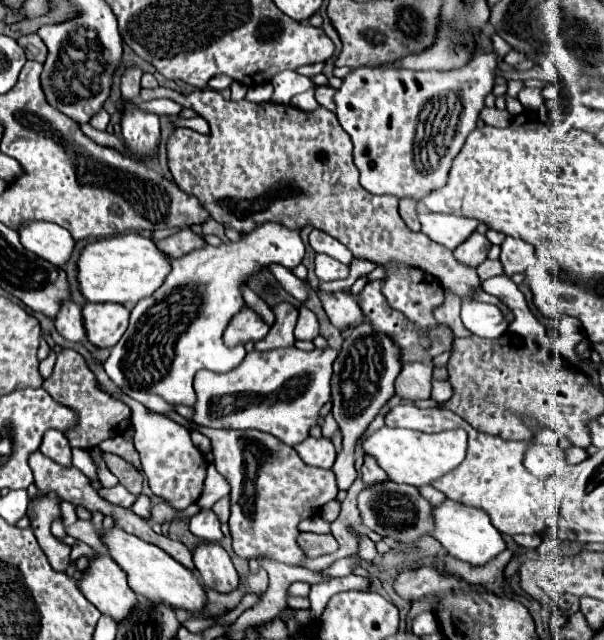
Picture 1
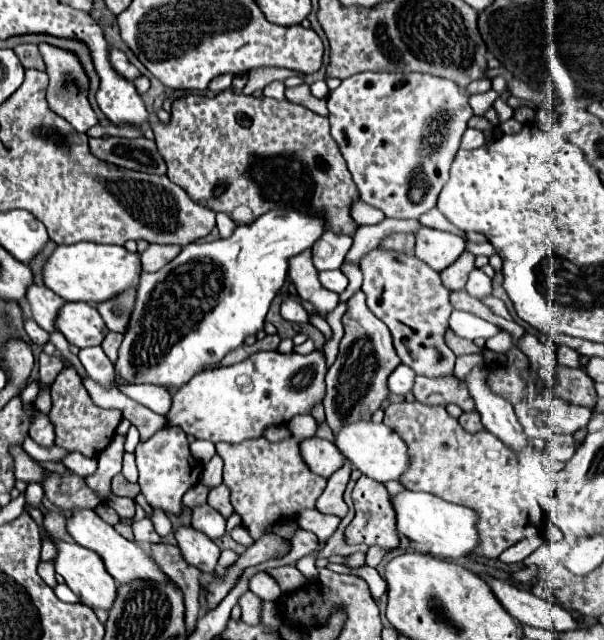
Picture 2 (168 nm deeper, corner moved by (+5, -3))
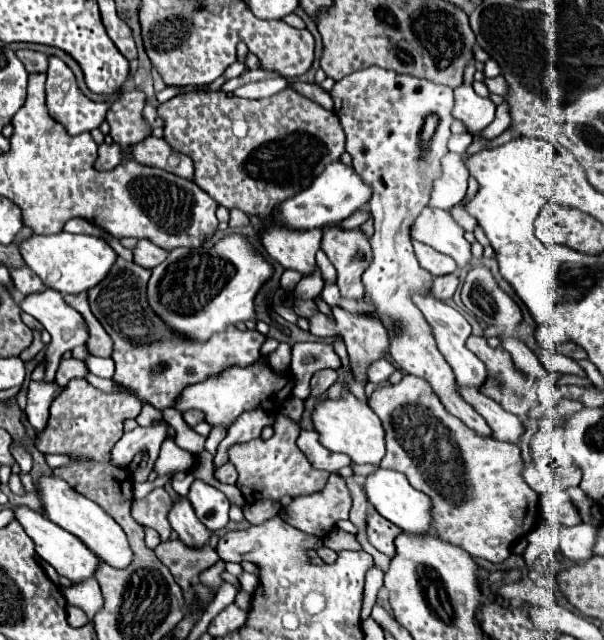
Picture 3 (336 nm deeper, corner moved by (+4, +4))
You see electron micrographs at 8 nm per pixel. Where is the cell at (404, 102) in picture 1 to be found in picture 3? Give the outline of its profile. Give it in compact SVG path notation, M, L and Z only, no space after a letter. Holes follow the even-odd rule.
M370 66L338 80L330 90L330 96L334 100L334 112L346 134L346 150L352 156L352 166L356 174L360 174L362 182L372 188L368 208L374 218L376 232L370 238L372 260L362 274L362 282L364 294L370 298L376 314L390 320L390 356L404 372L424 378L450 414L458 416L474 432L492 436L486 420L462 398L450 364L436 348L434 332L412 302L414 294L432 296L430 286L434 276L428 270L422 270L416 260L410 238L410 222L414 222L414 214L420 214L428 206L432 184L442 172L440 160L448 154L448 140L452 136L450 124L454 122L454 90L426 78L414 78L412 74L398 74L394 70ZM430 114L438 116L438 128L430 146L424 148L420 132L424 118Z

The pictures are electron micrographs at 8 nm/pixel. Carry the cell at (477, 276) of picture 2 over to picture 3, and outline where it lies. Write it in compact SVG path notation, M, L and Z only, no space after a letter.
M424 208L422 214L414 220L410 236L414 240L426 242L442 254L448 254L456 260L458 272L464 266L472 264L470 242L464 238L464 230L454 222L454 218L446 210Z

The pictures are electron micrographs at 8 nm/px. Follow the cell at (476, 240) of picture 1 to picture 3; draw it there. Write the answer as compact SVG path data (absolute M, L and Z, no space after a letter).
M446 274L446 276L434 278L434 286L432 286L434 298L438 298L438 300L450 300L454 296L458 284L460 284L458 274L450 274L450 276Z

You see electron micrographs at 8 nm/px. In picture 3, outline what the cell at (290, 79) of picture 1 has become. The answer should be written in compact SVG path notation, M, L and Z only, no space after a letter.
M286 78L260 80L260 82L250 82L250 84L234 90L234 94L240 96L240 98L270 98L270 96L278 94L286 86L288 86L288 80Z

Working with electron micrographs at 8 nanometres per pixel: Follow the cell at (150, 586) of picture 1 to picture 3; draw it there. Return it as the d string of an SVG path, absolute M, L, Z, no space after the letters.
M54 476L40 478L40 498L42 498L46 516L54 524L64 528L66 532L80 538L102 562L110 564L112 568L130 566L130 562L134 560L134 556L132 556L134 552L130 550L124 530L114 522L114 518L110 518L102 508L98 508L98 504L94 504L88 498L84 498L82 494L74 492L74 488L70 488L62 478L54 478Z

